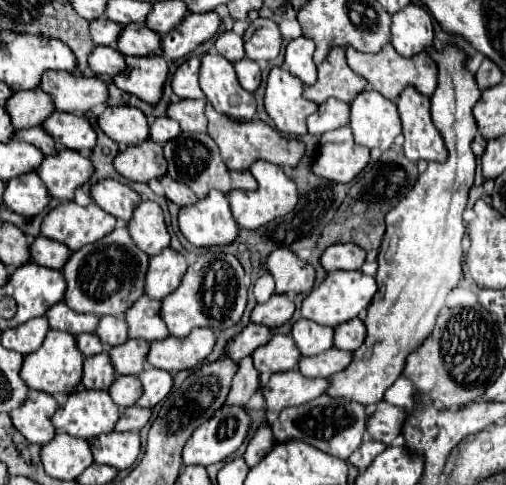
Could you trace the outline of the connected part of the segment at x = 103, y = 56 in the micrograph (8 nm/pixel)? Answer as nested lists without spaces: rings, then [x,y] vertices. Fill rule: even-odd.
[[[93,47],[93,53],[89,53],[89,67],[93,69],[95,75],[117,75],[119,71],[125,69],[123,55],[117,53],[115,47]]]

